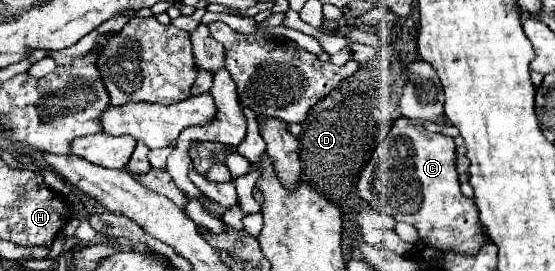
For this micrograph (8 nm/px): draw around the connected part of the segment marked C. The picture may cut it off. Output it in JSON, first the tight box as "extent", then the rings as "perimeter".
{"extent":[360,117,486,253],"perimeter":[[[398,117],[360,173],[360,199],[396,221],[414,225],[418,235],[440,251],[454,249],[460,253],[476,253],[486,235],[474,201],[460,193],[458,173],[454,169],[454,149],[452,137],[428,133],[418,119]]]}

